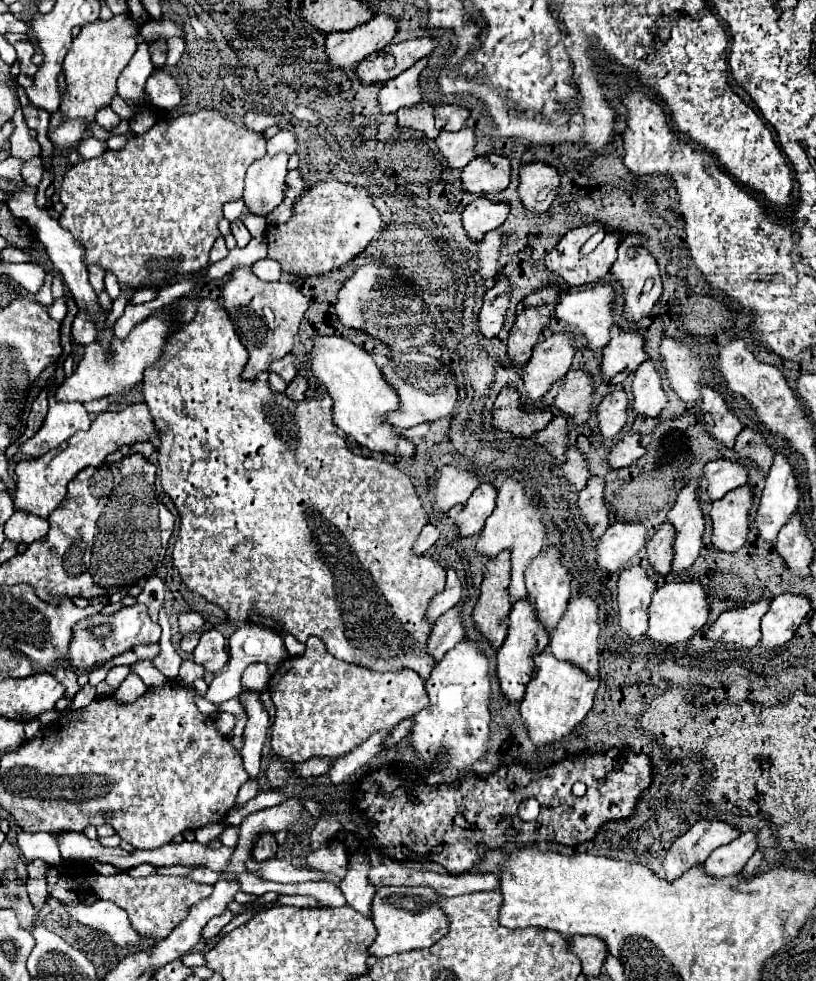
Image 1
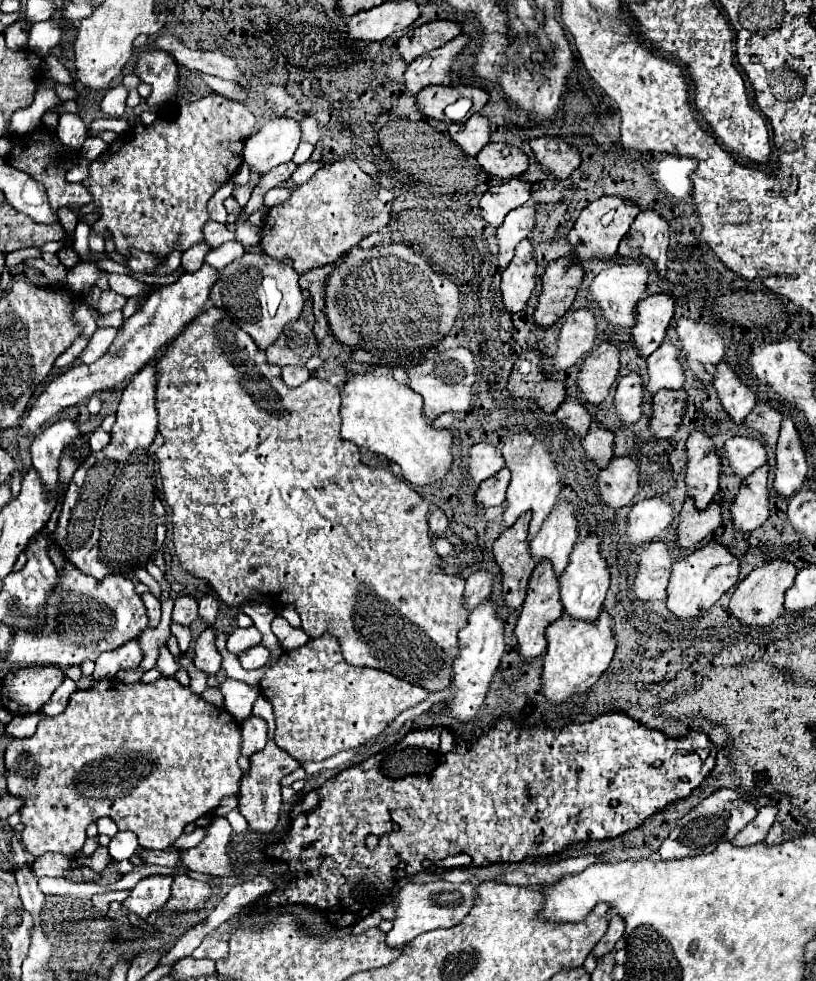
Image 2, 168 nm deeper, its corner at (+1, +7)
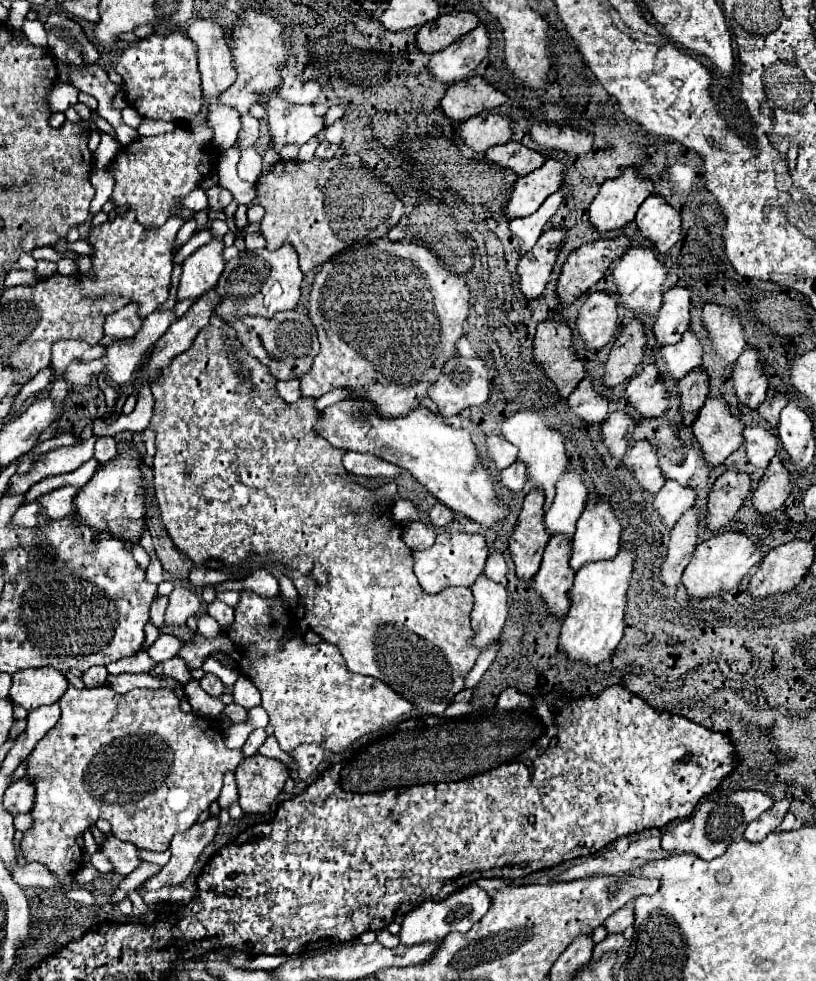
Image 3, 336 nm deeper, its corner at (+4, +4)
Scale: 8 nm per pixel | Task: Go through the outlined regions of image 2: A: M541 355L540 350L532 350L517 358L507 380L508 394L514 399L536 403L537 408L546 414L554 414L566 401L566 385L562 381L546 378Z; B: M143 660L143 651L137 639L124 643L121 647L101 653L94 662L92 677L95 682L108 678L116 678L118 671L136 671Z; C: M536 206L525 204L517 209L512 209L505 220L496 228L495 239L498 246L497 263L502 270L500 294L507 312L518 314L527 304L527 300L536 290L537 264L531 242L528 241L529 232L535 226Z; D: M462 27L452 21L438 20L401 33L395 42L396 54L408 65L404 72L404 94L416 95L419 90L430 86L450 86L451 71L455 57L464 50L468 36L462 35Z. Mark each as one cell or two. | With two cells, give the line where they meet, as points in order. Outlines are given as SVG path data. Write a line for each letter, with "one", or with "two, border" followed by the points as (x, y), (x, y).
A: one
B: one
C: two, border (527, 238), (524, 238), (516, 245), (510, 261), (502, 270)
D: two, border (461, 33), (441, 46), (417, 56), (408, 65)

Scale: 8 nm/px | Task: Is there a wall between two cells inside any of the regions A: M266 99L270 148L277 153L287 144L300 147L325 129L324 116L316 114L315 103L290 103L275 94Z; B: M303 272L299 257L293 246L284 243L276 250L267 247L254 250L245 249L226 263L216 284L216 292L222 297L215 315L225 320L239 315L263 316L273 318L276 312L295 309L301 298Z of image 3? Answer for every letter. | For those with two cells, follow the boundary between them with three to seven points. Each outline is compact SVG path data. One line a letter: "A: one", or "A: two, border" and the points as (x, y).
A: one
B: one

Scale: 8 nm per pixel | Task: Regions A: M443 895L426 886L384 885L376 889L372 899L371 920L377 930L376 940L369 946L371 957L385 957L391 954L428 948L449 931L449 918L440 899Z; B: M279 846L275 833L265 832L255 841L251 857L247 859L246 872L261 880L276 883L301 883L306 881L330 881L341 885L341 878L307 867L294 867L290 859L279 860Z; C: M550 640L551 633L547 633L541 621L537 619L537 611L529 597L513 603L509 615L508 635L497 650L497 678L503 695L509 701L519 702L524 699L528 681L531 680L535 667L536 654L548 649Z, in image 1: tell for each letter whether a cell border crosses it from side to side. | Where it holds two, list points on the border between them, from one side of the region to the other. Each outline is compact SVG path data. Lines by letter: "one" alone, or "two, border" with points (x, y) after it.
A: one
B: two, border (277, 856), (263, 861), (256, 861), (251, 857)
C: one

